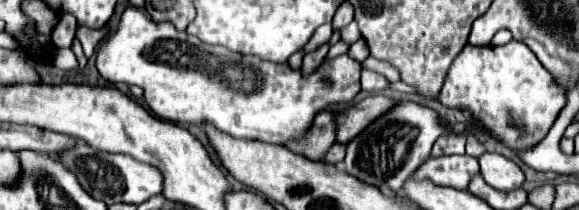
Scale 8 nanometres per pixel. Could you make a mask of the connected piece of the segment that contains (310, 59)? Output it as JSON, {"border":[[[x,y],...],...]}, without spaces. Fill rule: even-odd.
{"border":[[[329,42],[321,45],[315,51],[311,51],[311,53],[307,53],[305,55],[305,59],[303,59],[303,73],[307,75],[307,73],[311,73],[311,71],[315,71],[319,65],[321,65],[321,61],[325,59],[325,55],[327,55],[327,51],[330,49]]]}

